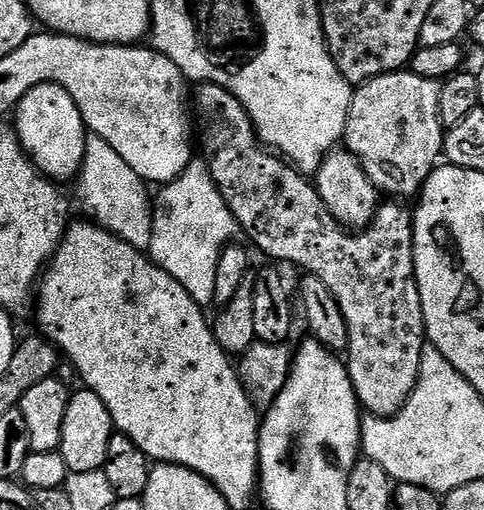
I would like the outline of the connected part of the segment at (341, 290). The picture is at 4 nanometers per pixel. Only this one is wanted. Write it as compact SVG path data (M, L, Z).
M217 80L202 81L198 85L202 86L194 94L192 91L191 110L195 115L196 129L199 131L199 150L200 153L201 150L205 153L203 155L203 161L209 168L210 180L216 184L218 192L223 196L223 200L227 204L227 208L235 216L242 235L246 234L267 257L278 258L281 262L294 262L295 265L302 266L305 269L304 273L306 275L318 278L320 282L327 284L327 288L331 292L331 296L335 296L335 300L343 312L343 320L347 324L347 332L349 333L347 365L349 375L351 376L351 384L355 388L355 396L358 402L361 403L366 415L375 418L393 418L405 407L407 400L411 396L411 392L415 392L415 384L419 380L419 364L423 360L423 348L427 345L423 308L421 307L419 284L415 276L415 260L413 259L413 210L410 207L405 207L408 205L402 204L400 201L385 200L378 205L377 215L373 217L371 225L366 226L364 230L358 230L356 232L346 230L344 226L337 223L335 216L331 216L331 212L327 212L327 208L319 196L316 185L306 175L302 174L296 166L290 164L286 159L263 148L263 143L257 136L257 130L253 126L253 121L249 118L249 113L245 111L239 99L231 93L228 85L221 83L220 86L217 82L209 81Z

